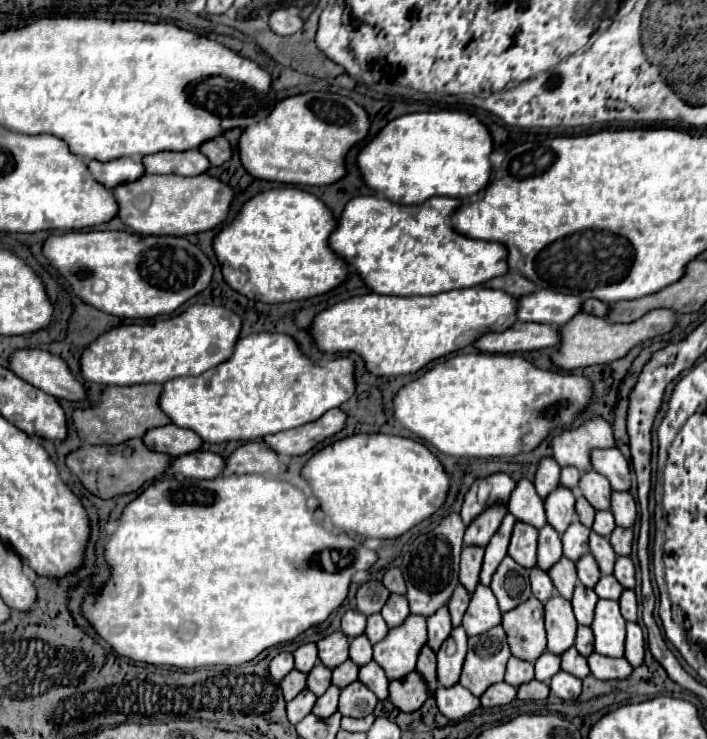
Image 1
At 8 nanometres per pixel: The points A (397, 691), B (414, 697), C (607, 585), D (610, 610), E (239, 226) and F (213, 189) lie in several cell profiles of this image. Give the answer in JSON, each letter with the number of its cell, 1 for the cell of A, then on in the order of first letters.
{"A":1,"B":1,"C":2,"D":3,"E":4,"F":5}

